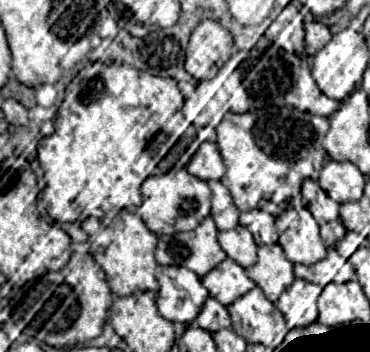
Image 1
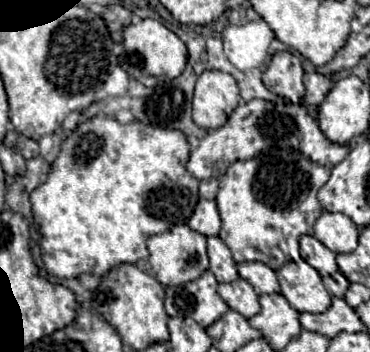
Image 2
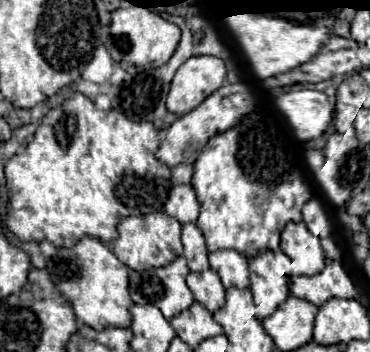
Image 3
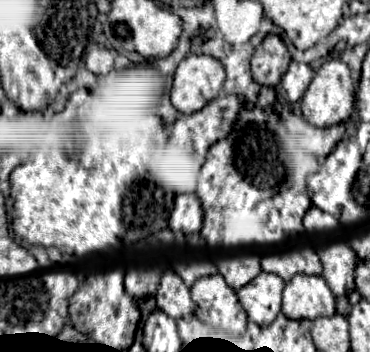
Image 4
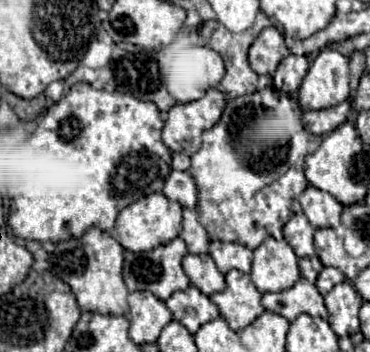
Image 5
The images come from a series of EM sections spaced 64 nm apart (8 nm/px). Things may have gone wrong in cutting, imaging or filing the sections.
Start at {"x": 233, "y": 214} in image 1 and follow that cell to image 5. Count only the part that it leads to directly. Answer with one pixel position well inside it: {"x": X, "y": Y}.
{"x": 194, "y": 233}

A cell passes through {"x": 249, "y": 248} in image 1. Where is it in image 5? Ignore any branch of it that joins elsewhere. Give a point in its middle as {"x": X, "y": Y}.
{"x": 202, "y": 271}

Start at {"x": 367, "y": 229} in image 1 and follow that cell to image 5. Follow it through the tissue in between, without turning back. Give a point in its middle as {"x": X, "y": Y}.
{"x": 366, "y": 234}

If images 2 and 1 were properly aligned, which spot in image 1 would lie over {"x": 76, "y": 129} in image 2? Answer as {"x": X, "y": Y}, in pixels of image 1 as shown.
{"x": 76, "y": 77}

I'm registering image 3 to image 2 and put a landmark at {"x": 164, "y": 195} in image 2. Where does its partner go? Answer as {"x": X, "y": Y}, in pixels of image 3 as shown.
{"x": 138, "y": 182}

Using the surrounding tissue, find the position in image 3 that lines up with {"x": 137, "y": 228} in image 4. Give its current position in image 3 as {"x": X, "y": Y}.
{"x": 129, "y": 209}

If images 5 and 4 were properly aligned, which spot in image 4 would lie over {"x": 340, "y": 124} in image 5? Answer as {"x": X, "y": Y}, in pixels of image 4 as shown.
{"x": 342, "y": 140}

